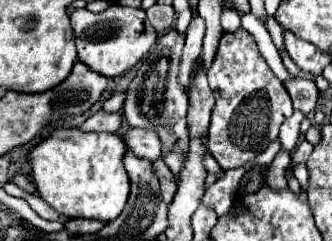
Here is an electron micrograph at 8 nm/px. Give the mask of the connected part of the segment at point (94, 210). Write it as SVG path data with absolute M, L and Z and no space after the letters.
M79 128L55 130L27 156L37 194L59 214L103 222L115 220L129 196L129 176L123 168L125 148L117 134L81 132Z

